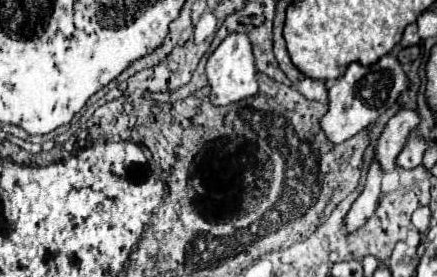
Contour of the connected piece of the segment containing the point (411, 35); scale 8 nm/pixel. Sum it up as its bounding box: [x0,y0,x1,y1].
[400,23,420,47]

